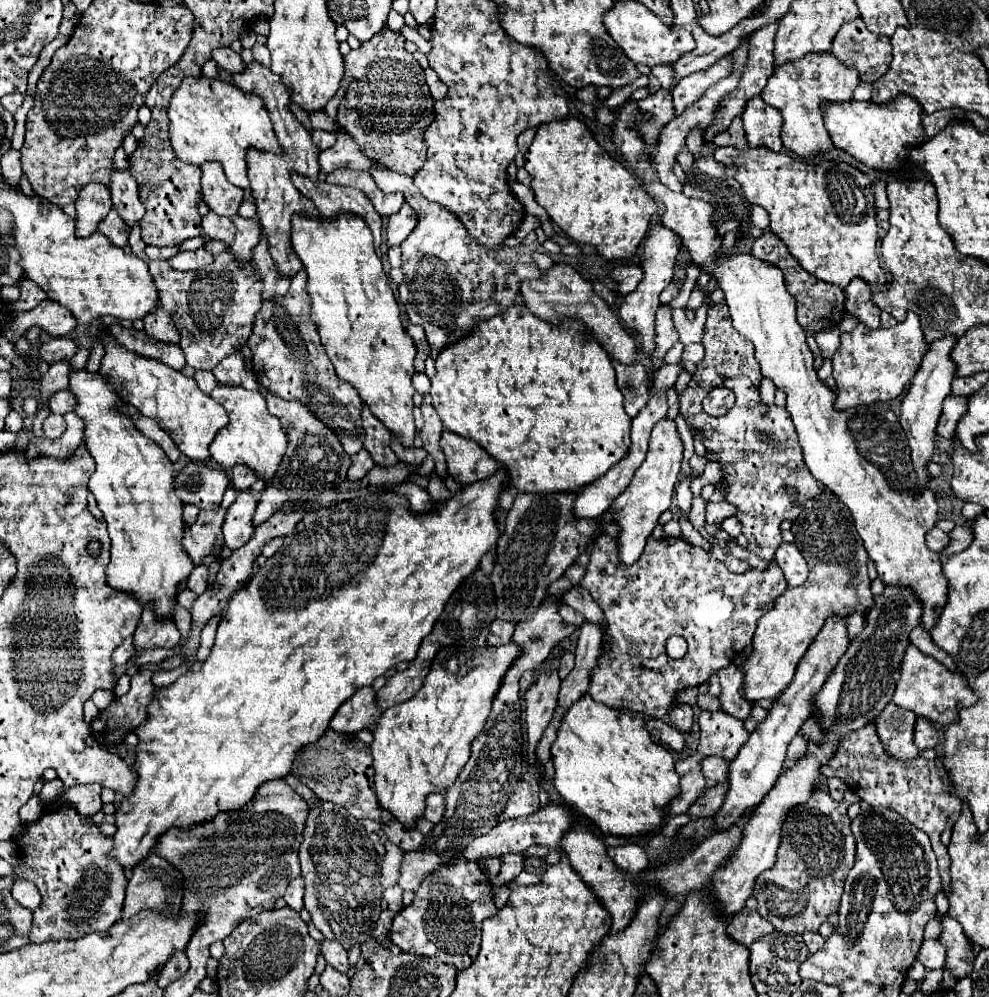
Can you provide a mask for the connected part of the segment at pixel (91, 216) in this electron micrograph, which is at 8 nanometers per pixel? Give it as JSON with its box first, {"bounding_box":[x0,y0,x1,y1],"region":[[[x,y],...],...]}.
{"bounding_box":[75,183,111,237],"region":[[[93,183],[83,187],[75,201],[75,235],[89,237],[93,231],[97,231],[97,225],[105,219],[111,205],[109,189],[105,185]]]}

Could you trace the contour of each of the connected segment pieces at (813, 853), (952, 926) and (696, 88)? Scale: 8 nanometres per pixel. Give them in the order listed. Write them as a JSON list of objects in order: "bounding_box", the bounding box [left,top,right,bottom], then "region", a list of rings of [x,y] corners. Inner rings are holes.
[{"bounding_box":[753,789,859,933],"region":[[[817,789],[813,797],[791,809],[783,823],[777,865],[759,875],[753,897],[759,901],[759,913],[783,933],[817,931],[831,913],[837,911],[843,883],[855,863],[855,839],[847,809],[859,801],[857,793],[847,791],[843,801],[833,801],[829,793]]]},{"bounding_box":[939,915,973,981],"region":[[[949,915],[941,917],[943,933],[939,937],[941,945],[947,949],[947,959],[945,959],[945,969],[959,981],[963,977],[969,977],[973,971],[973,951],[969,945],[969,939],[965,937],[961,925],[951,919]]]},{"bounding_box":[671,55,733,115],"region":[[[729,55],[719,59],[715,65],[711,65],[709,69],[705,71],[699,71],[699,73],[693,73],[693,75],[687,75],[685,79],[681,79],[677,83],[677,87],[671,91],[671,97],[673,97],[673,107],[675,107],[675,115],[681,115],[685,111],[687,105],[691,105],[693,101],[697,101],[701,97],[701,93],[721,81],[723,77],[727,77],[729,73],[733,71],[733,61],[729,61]]]}]

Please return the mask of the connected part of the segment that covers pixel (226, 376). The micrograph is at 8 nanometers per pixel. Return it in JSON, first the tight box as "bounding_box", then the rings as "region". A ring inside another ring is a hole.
{"bounding_box":[213,351,259,391],"region":[[[235,351],[233,355],[225,357],[215,369],[213,375],[217,377],[219,385],[241,385],[249,391],[259,391],[259,383],[253,373],[247,373],[243,367],[243,355],[241,351]]]}

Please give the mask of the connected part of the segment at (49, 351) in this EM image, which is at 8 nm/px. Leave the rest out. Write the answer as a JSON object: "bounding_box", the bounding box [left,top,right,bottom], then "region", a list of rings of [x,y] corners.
{"bounding_box":[39,337,77,363],"region":[[[53,337],[51,341],[47,341],[39,347],[39,359],[45,363],[65,361],[65,359],[71,359],[75,355],[75,351],[77,351],[77,345],[71,339]]]}

